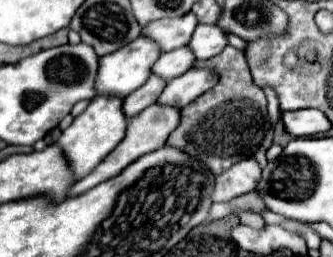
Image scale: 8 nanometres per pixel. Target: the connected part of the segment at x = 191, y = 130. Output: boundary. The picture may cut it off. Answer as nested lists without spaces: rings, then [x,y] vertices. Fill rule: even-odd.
[[[227,46],[219,56],[207,62],[195,62],[195,66],[209,66],[217,70],[221,78],[211,90],[181,110],[181,124],[171,132],[167,144],[187,150],[187,154],[211,166],[211,172],[221,174],[229,166],[253,158],[261,146],[265,134],[271,128],[267,122],[267,98],[253,82],[245,54],[233,46]]]

